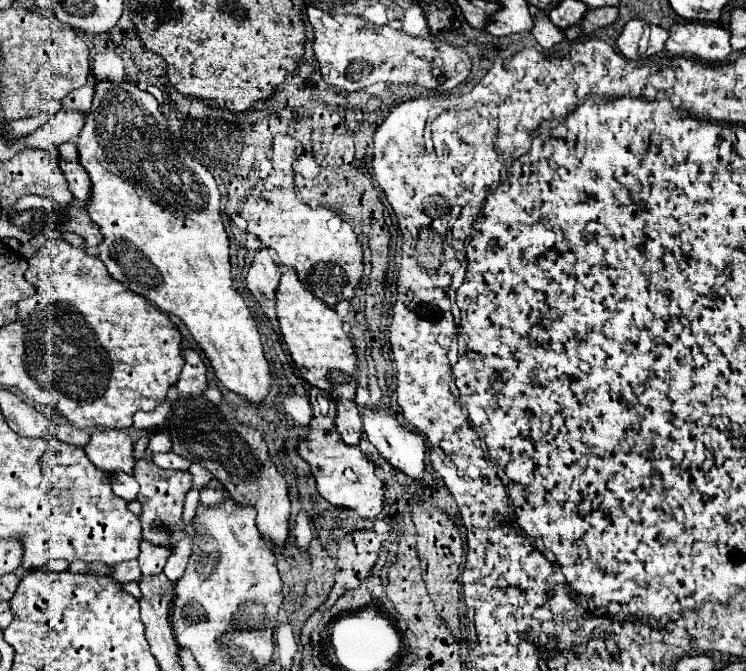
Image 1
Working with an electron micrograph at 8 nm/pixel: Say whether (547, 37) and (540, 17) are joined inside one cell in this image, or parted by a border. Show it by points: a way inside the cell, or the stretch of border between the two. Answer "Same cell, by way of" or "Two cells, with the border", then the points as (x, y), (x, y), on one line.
Same cell, by way of (543, 27)

